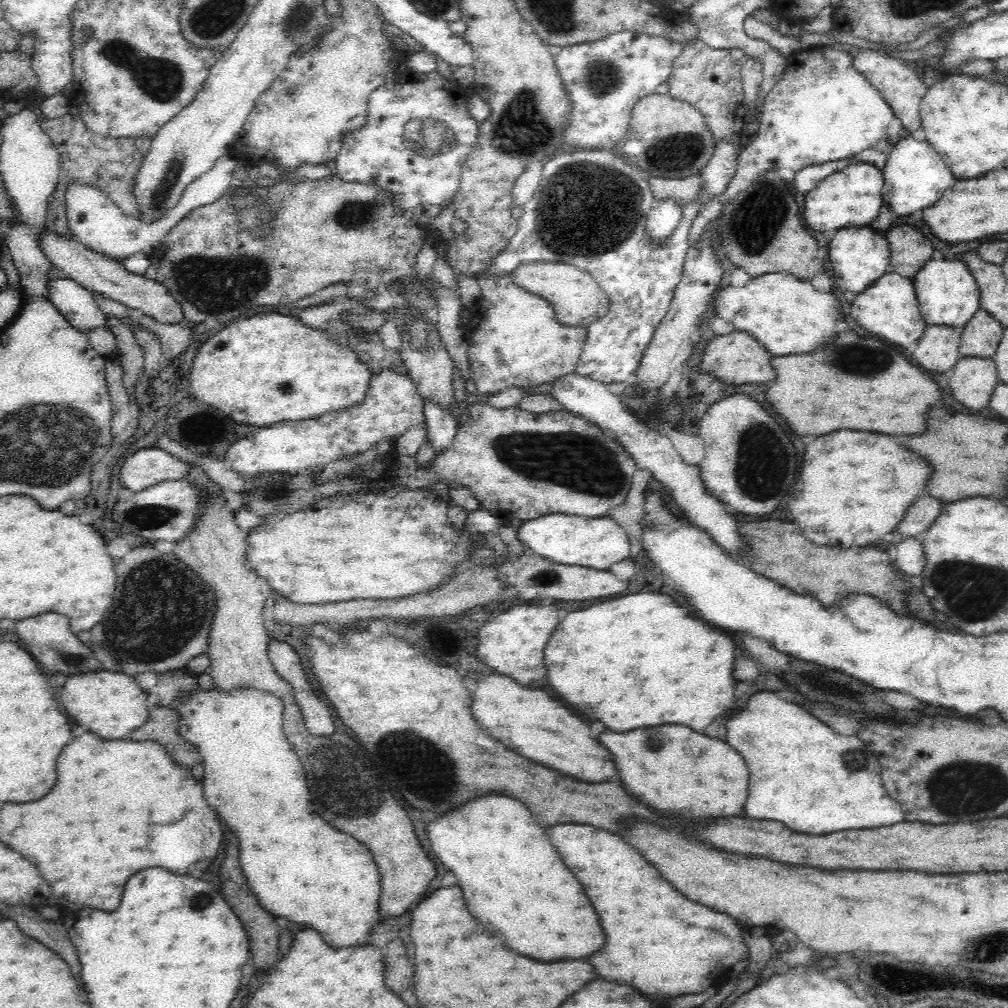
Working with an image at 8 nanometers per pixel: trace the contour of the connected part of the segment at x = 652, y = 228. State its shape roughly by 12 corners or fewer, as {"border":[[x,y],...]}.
{"border":[[673,200],[648,211],[645,236],[662,244],[684,212]]}

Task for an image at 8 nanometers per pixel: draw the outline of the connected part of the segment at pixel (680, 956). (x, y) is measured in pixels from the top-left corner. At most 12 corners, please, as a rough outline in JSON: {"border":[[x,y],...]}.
{"border":[[614,833],[546,834],[584,886],[596,974],[652,1000],[704,992],[746,954]]}

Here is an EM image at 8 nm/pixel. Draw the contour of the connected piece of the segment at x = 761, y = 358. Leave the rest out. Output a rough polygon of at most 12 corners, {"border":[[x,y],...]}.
{"border":[[747,332],[718,335],[697,368],[722,384],[772,380],[770,356]]}

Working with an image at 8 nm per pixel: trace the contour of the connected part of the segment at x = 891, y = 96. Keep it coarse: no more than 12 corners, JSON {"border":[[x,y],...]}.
{"border":[[850,50],[854,67],[884,97],[902,132],[922,128],[928,86],[905,61]]}

